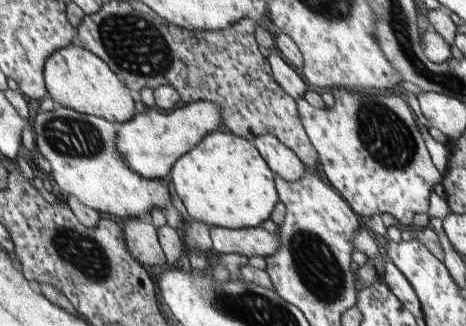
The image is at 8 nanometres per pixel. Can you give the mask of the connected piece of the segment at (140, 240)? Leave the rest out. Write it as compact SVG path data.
M128 219L125 221L124 234L132 256L137 256L140 264L164 266L168 264L166 253L159 243L159 235L150 220Z

